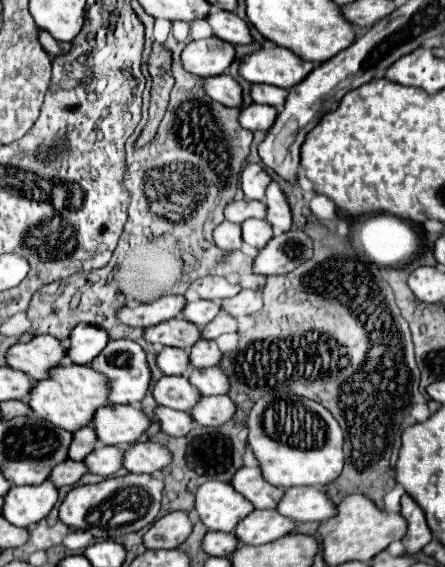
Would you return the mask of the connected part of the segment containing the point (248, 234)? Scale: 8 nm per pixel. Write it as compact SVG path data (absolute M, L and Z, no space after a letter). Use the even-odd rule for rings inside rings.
M245 220L243 224L243 240L251 246L255 246L257 250L261 250L267 240L271 240L273 232L271 232L271 224L267 224L267 220Z

